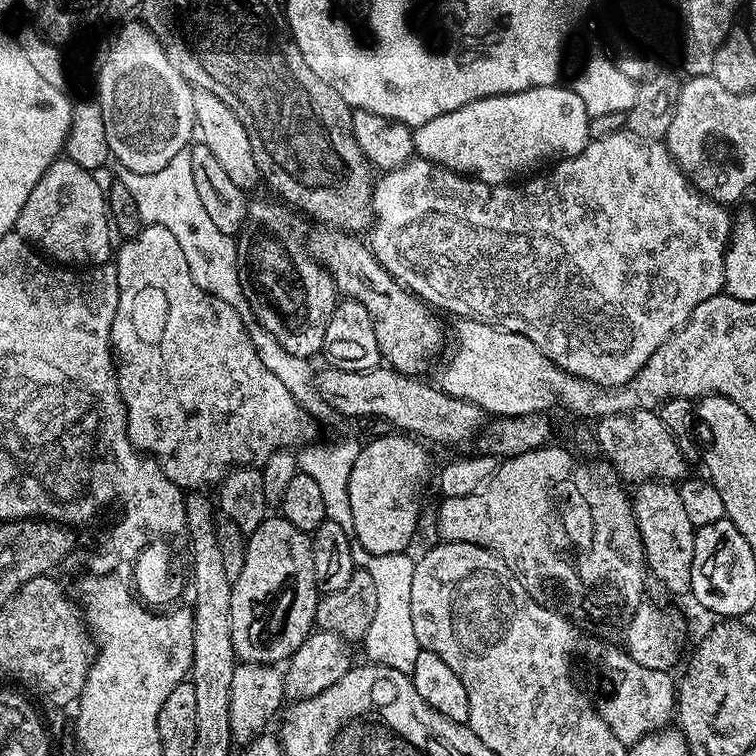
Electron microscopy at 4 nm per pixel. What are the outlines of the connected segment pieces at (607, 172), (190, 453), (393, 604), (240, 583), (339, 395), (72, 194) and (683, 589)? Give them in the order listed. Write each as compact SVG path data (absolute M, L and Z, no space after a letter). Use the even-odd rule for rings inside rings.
M627 130L597 140L589 139L577 156L561 160L553 168L556 168L553 172L545 171L523 182L507 184L487 184L419 158L409 160L401 168L387 169L381 175L384 177L381 180L379 177L372 185L370 247L380 265L393 278L433 309L445 308L453 312L453 317L477 320L495 328L522 334L530 338L530 342L534 342L534 346L538 346L546 358L553 360L572 376L589 380L600 388L617 388L630 382L638 370L646 366L658 346L669 340L687 322L690 314L694 314L694 310L706 302L706 298L714 298L724 292L724 255L728 249L728 237L732 234L734 216L725 205L707 199L696 191L689 176L677 166L667 143L643 140Z
M144 224L136 237L125 239L119 245L114 256L116 273L118 274L118 310L112 323L112 354L116 365L116 381L120 387L120 397L128 415L128 436L132 444L141 453L155 458L164 476L181 490L200 490L204 483L215 485L224 479L237 466L260 466L277 450L288 450L304 436L308 428L309 417L295 400L294 395L282 385L277 375L266 370L262 358L254 351L254 342L250 342L250 333L242 326L242 318L234 310L234 306L226 306L218 298L206 294L194 278L190 278L190 266L186 266L186 257L182 255L182 246L174 239L174 234L166 230L166 226Z
M359 546L353 547L352 557L357 568L364 568L374 578L374 587L378 589L378 606L374 609L374 618L370 630L366 630L362 647L369 661L382 666L390 666L399 672L412 673L414 661L422 650L418 637L414 635L414 618L410 618L410 582L414 582L416 560L408 557L407 551L394 554L370 554Z
M279 514L269 515L247 537L242 574L232 581L230 638L237 661L283 665L306 642L316 623L318 589L309 533Z
M331 366L315 373L316 388L322 398L332 408L337 417L340 416L373 416L376 420L385 420L393 424L393 429L404 434L415 434L421 441L432 444L468 444L479 437L486 424L486 414L478 406L466 402L462 398L454 398L446 394L435 383L427 384L424 378L407 376L395 372L393 368L381 366L370 370L342 370Z
M56 159L46 174L38 178L38 186L30 190L30 198L26 198L26 206L22 206L14 230L57 265L99 266L109 263L114 252L114 229L110 223L105 185L100 185L95 178L91 171L70 159Z
M650 480L639 485L641 487L634 492L634 511L636 513L636 525L640 531L640 540L644 543L644 562L647 571L665 588L676 596L687 597L692 590L690 582L690 566L694 566L694 538L696 537L696 525L690 522L686 515L686 509L682 506L680 489L675 483L662 480Z

